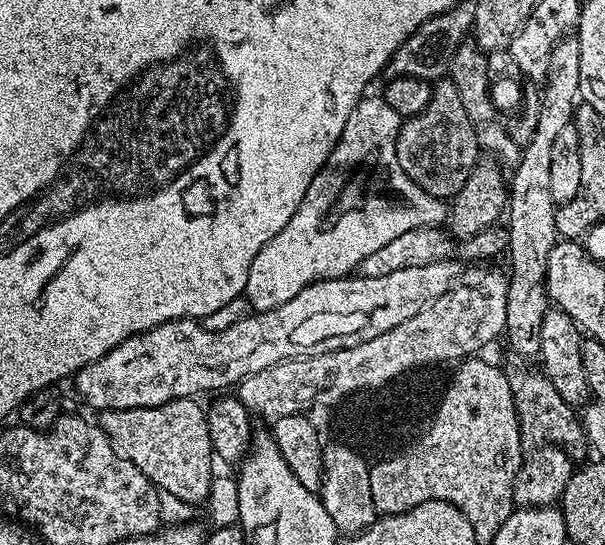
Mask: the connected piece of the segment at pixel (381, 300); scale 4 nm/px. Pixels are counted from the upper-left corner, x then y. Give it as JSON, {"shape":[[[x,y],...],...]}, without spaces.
{"shape":[[[452,260],[431,261],[426,267],[406,267],[402,271],[390,271],[390,275],[378,275],[378,279],[349,275],[331,277],[329,281],[313,281],[311,285],[298,291],[298,295],[294,295],[290,303],[282,303],[282,307],[274,307],[265,313],[247,314],[232,325],[217,328],[215,331],[205,329],[199,320],[190,317],[167,321],[144,333],[127,337],[122,343],[118,343],[118,347],[102,355],[102,359],[78,370],[74,375],[76,393],[90,408],[96,409],[95,411],[158,407],[174,399],[195,398],[200,395],[196,393],[204,393],[207,389],[231,390],[228,388],[231,385],[232,388],[237,386],[242,378],[266,371],[266,367],[280,361],[358,347],[358,343],[366,343],[366,339],[374,339],[377,335],[398,327],[398,323],[406,323],[410,315],[418,315],[422,307],[450,291],[462,273],[462,266],[459,265],[461,262]]]}

